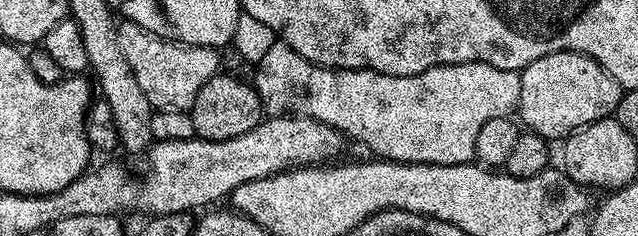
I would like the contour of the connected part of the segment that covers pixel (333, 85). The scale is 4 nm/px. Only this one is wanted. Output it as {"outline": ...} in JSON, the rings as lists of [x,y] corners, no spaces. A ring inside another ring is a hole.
{"outline":[[[276,41],[267,50],[265,57],[254,64],[253,86],[259,95],[264,112],[268,116],[297,115],[316,119],[338,131],[348,139],[364,143],[381,159],[393,159],[397,163],[436,163],[437,165],[457,165],[469,163],[476,158],[477,133],[485,121],[505,115],[499,95],[489,88],[494,83],[507,83],[507,103],[511,109],[518,108],[521,97],[521,81],[514,71],[502,71],[484,63],[445,63],[430,67],[425,73],[397,77],[370,71],[368,67],[360,71],[345,69],[340,71],[330,67],[317,67],[303,59],[289,45]]]}

